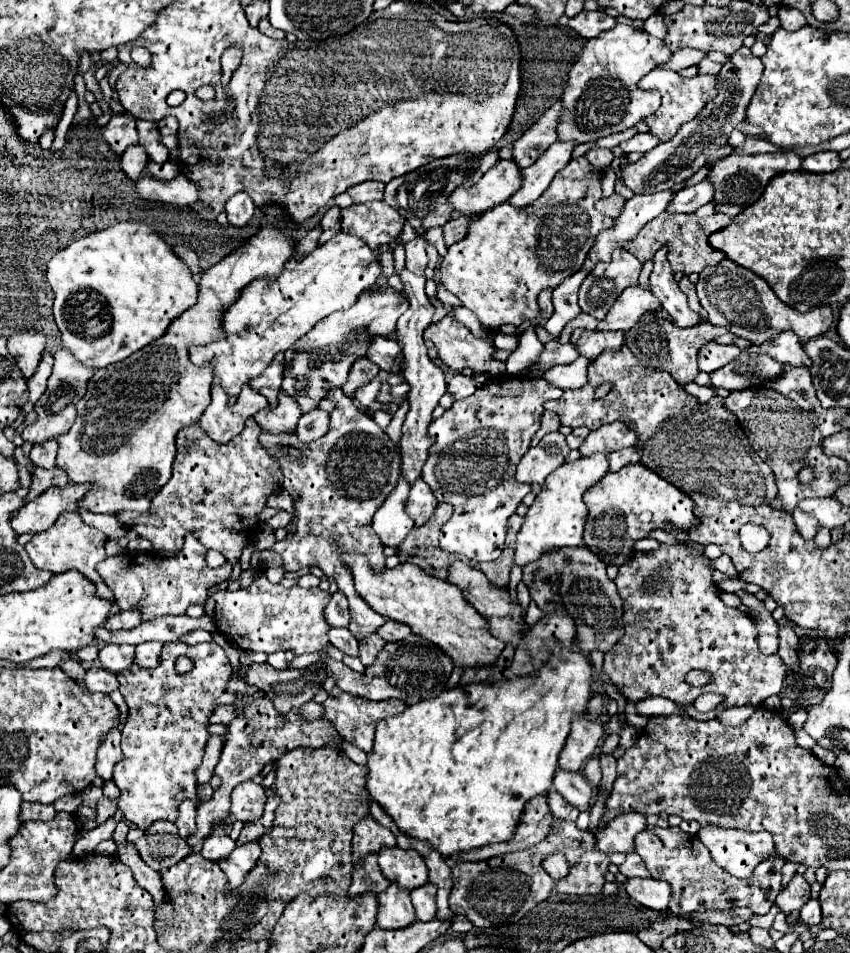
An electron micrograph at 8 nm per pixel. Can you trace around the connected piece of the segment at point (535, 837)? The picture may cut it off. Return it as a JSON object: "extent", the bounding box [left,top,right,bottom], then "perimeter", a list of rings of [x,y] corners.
{"extent":[450,794,554,866],"perimeter":[[[538,794],[532,800],[528,800],[526,810],[524,810],[524,820],[518,824],[512,840],[502,842],[502,844],[492,844],[486,848],[478,848],[478,852],[466,852],[466,856],[452,856],[450,866],[458,862],[478,862],[478,860],[488,860],[488,858],[506,854],[506,852],[526,850],[542,842],[548,836],[552,822],[554,818],[548,806],[548,794]]]}

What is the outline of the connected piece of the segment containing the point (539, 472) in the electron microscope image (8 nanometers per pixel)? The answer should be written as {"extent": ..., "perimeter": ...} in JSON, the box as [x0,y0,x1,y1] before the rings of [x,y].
{"extent":[516,432,570,484],"perimeter":[[[560,432],[546,434],[536,448],[530,448],[526,456],[520,460],[516,478],[522,484],[544,484],[546,476],[554,472],[564,458],[568,456],[570,448],[566,444],[566,436]]]}

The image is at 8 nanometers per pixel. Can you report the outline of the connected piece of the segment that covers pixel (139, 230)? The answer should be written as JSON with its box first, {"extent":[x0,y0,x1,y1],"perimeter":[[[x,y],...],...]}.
{"extent":[46,222,198,370],"perimeter":[[[138,222],[114,224],[102,232],[74,240],[60,250],[58,256],[52,256],[46,278],[54,290],[54,320],[60,328],[64,348],[68,348],[82,364],[96,370],[120,362],[164,336],[170,322],[192,308],[198,296],[198,284],[192,280],[190,270],[174,256],[172,248],[158,234]]]}

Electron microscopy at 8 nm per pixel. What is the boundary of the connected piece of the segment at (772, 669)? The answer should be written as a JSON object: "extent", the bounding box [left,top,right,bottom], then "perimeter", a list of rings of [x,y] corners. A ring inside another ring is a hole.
{"extent":[604,544,786,720],"perimeter":[[[662,544],[654,552],[636,552],[630,562],[620,566],[616,586],[618,594],[624,602],[624,628],[626,634],[618,640],[618,646],[604,656],[604,672],[612,678],[614,686],[622,692],[622,696],[630,702],[640,702],[648,696],[664,696],[684,708],[688,708],[688,714],[698,720],[712,720],[718,718],[718,714],[726,708],[736,706],[760,706],[768,696],[780,694],[784,688],[784,676],[786,676],[786,664],[780,656],[766,656],[758,650],[758,628],[750,616],[746,616],[742,610],[728,608],[718,598],[718,586],[712,580],[712,566],[710,560],[688,544],[676,544],[668,546]],[[690,670],[704,670],[712,672],[716,676],[710,684],[702,688],[692,688],[686,684],[686,674]],[[704,692],[718,692],[724,694],[724,702],[708,712],[700,714],[692,708],[694,700]]]}

